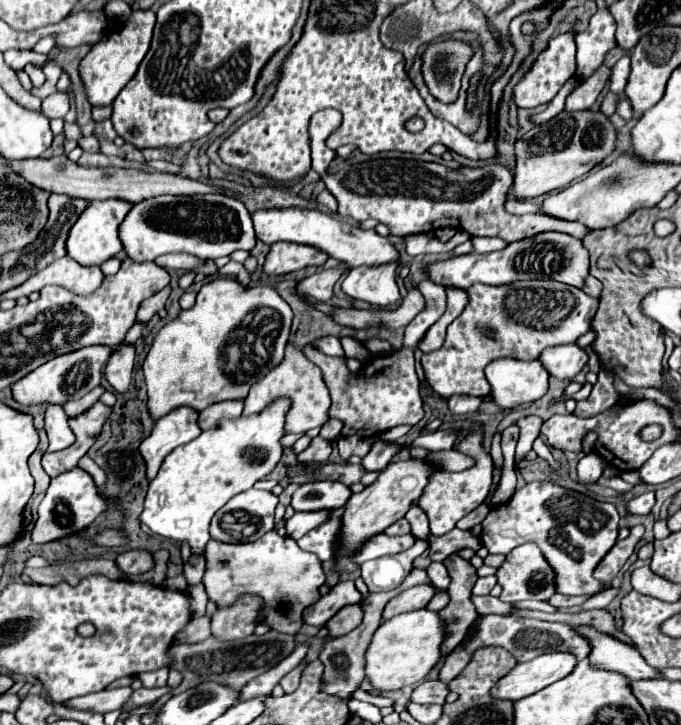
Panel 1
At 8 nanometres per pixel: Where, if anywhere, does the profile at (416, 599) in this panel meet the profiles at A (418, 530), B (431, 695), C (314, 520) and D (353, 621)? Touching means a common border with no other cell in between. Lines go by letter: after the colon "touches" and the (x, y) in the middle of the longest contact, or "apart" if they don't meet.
A: apart
B: apart
C: apart
D: apart

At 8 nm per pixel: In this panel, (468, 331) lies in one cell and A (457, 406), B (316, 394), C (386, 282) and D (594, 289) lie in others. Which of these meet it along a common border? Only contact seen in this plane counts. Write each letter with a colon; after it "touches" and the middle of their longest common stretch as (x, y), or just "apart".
A: touches (467, 394)
B: apart
C: apart
D: touches (588, 294)

